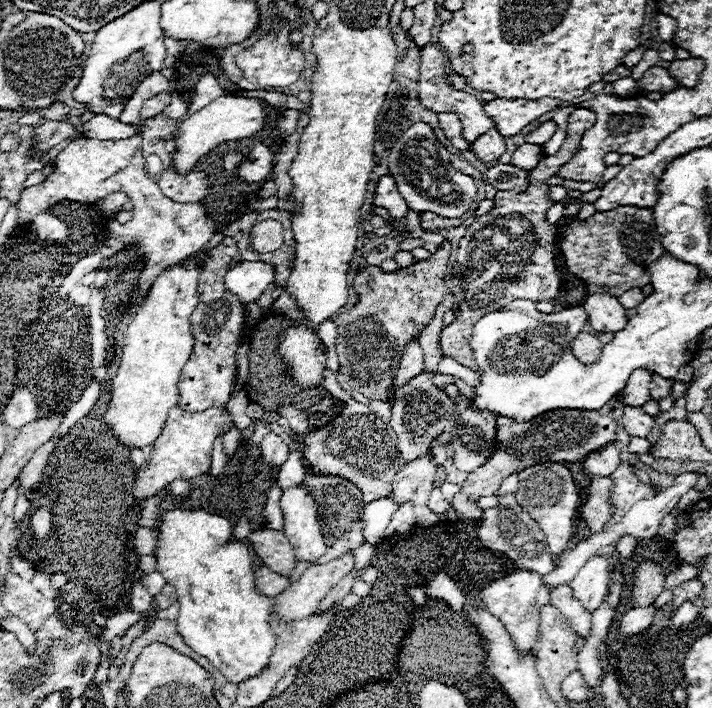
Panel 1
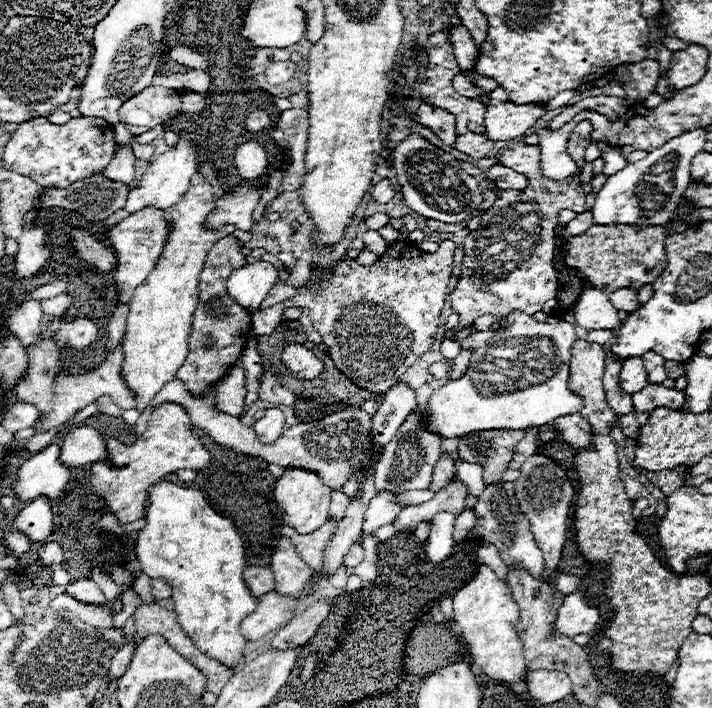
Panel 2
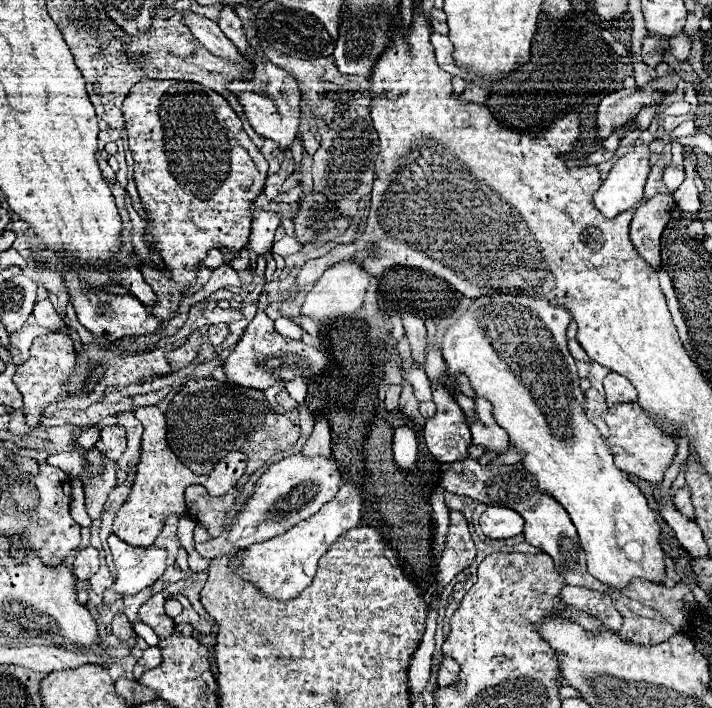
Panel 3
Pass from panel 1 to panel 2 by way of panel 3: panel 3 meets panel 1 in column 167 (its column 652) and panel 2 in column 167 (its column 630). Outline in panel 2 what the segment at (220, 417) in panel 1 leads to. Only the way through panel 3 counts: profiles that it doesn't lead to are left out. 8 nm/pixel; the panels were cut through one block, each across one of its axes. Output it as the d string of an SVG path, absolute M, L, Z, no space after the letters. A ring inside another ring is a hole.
M166 402L154 408L148 430L134 444L124 446L120 440L114 438L106 442L108 460L92 464L90 484L94 494L100 494L106 500L108 508L122 524L130 524L144 516L146 492L152 482L158 482L166 474L182 468L200 470L208 466L208 450L202 450L202 442L192 432L192 426L194 424L190 420L190 414L182 406Z

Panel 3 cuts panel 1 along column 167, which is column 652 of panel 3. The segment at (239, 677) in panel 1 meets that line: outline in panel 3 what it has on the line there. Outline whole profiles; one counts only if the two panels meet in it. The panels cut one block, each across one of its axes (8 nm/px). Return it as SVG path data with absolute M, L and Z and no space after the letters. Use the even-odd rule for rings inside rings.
M480 296L474 298L470 308L446 328L440 350L446 360L448 374L464 374L470 380L474 394L492 402L494 420L508 432L510 444L524 456L522 466L526 466L526 472L536 476L538 488L562 504L570 514L586 552L588 572L604 584L618 586L618 590L628 586L632 578L646 578L662 584L664 552L660 548L660 524L656 522L656 514L646 504L640 488L614 466L606 440L584 414L584 394L576 382L576 362L566 346L568 324L570 312L560 306L552 306L540 296Z

